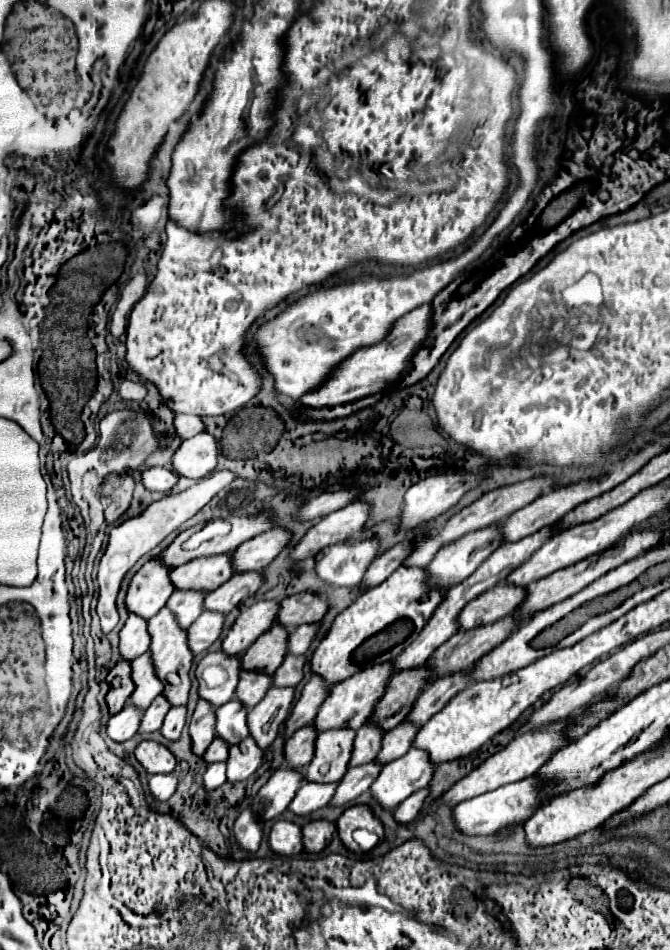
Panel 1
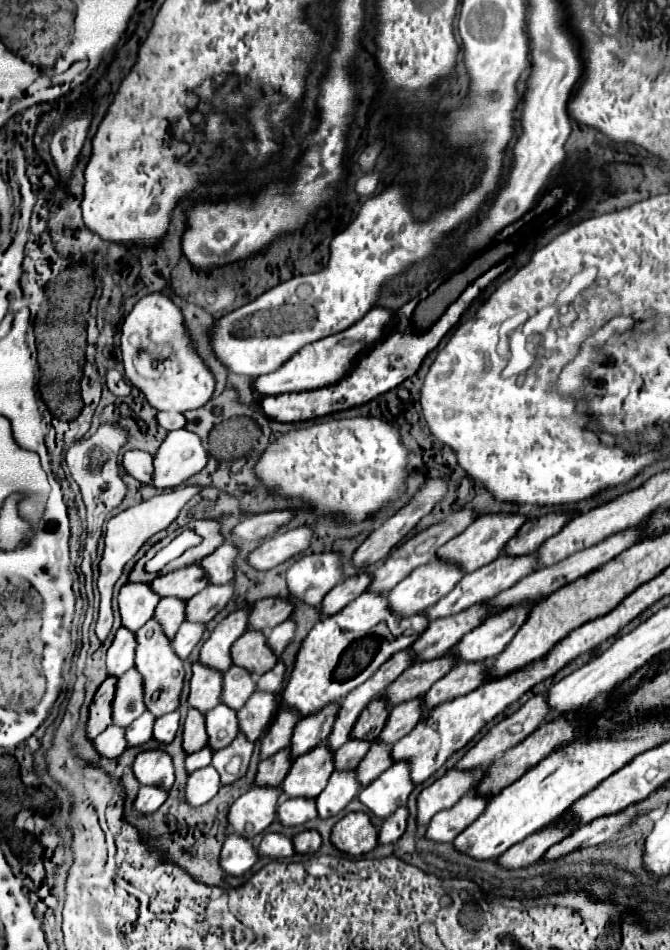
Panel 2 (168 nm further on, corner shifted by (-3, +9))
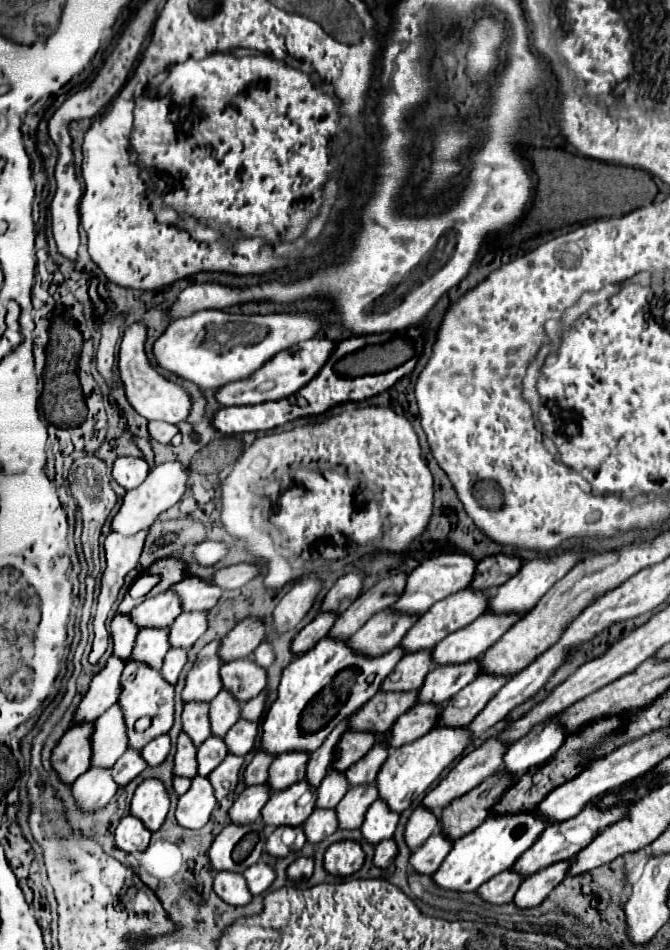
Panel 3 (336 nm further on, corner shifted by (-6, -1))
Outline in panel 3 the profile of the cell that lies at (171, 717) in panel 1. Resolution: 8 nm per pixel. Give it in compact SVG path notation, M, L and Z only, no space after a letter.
M162 734L158 738L154 738L152 742L148 742L144 748L142 748L142 758L150 764L150 766L158 766L164 762L164 758L168 756L170 752L170 736L168 734Z

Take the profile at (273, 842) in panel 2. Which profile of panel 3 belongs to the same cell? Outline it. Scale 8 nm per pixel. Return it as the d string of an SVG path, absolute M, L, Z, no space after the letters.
M258 862L250 868L246 868L244 872L244 878L248 882L248 888L252 894L262 894L264 890L268 890L268 886L274 882L276 878L276 872L270 864L264 864L264 862Z

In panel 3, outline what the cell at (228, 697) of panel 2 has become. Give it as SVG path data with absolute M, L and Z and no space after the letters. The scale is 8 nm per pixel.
M222 688L222 692L210 702L210 726L214 736L226 736L226 732L240 720L242 704Z

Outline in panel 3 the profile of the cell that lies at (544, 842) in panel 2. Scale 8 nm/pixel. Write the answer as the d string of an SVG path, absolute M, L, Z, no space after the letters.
M506 870L506 872L500 872L498 876L490 878L486 884L482 884L482 888L478 888L478 892L486 902L506 904L514 898L522 880L524 880L524 876L518 876L518 872Z

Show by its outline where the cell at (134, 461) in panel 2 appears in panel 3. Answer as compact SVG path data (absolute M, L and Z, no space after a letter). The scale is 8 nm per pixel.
M118 458L112 468L114 480L126 490L138 488L144 482L146 474L148 474L148 464L144 458Z

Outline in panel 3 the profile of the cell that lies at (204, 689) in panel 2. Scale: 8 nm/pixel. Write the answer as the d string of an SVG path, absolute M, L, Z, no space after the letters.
M192 702L184 704L182 712L182 728L192 738L196 746L200 746L210 736L210 704L208 702Z

